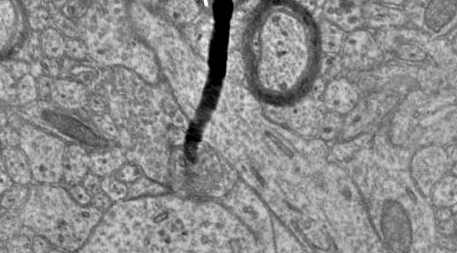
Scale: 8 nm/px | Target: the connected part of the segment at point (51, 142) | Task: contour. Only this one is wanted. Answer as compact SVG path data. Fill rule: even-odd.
M30 123L18 129L18 147L25 154L35 183L62 184L67 143Z

